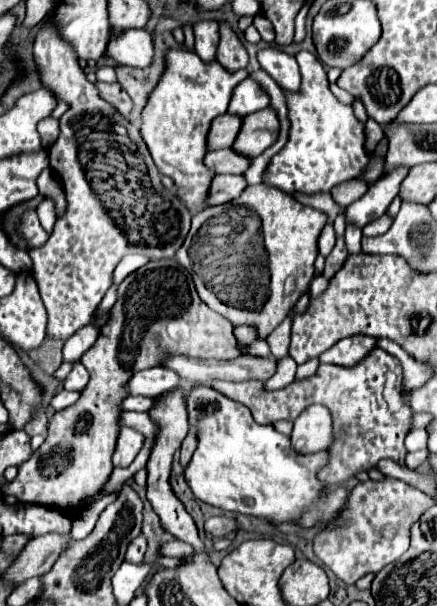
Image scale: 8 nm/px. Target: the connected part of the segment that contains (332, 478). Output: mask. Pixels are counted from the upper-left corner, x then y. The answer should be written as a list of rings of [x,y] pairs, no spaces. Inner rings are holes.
[[[379,347],[367,353],[353,367],[319,365],[315,375],[305,379],[295,379],[291,385],[283,387],[281,391],[267,391],[263,381],[253,381],[253,379],[241,381],[241,383],[213,380],[212,385],[217,391],[223,391],[223,395],[227,395],[229,399],[237,399],[237,403],[251,407],[251,413],[255,415],[257,423],[275,423],[279,419],[295,421],[299,413],[305,411],[305,407],[315,403],[329,407],[333,417],[333,443],[327,449],[329,463],[321,467],[317,473],[317,479],[323,485],[341,485],[353,479],[357,473],[373,469],[377,461],[385,457],[405,467],[407,449],[403,445],[403,439],[409,433],[411,409],[407,407],[407,399],[403,397],[405,391],[401,391],[403,387],[401,387],[399,361]],[[389,373],[395,375],[397,379],[395,387],[401,395],[401,403],[397,407],[389,405],[385,397]]]

